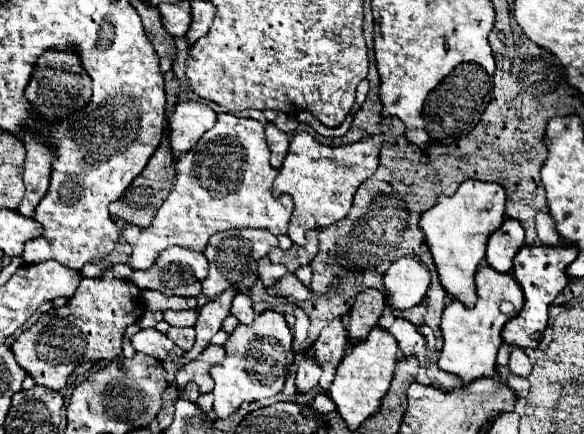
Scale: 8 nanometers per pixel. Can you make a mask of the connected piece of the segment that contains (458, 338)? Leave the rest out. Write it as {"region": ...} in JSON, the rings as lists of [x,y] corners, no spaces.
{"region":[[[481,265],[475,275],[477,283],[477,303],[473,309],[465,307],[461,301],[451,301],[441,317],[441,335],[445,345],[441,349],[439,367],[447,373],[455,373],[461,377],[463,383],[471,383],[479,377],[493,377],[497,373],[495,361],[497,351],[503,343],[501,331],[509,321],[507,315],[501,313],[501,303],[511,301],[513,307],[519,311],[523,307],[523,289],[519,289],[519,281],[511,277],[511,273],[499,273],[489,269],[489,265]]]}

